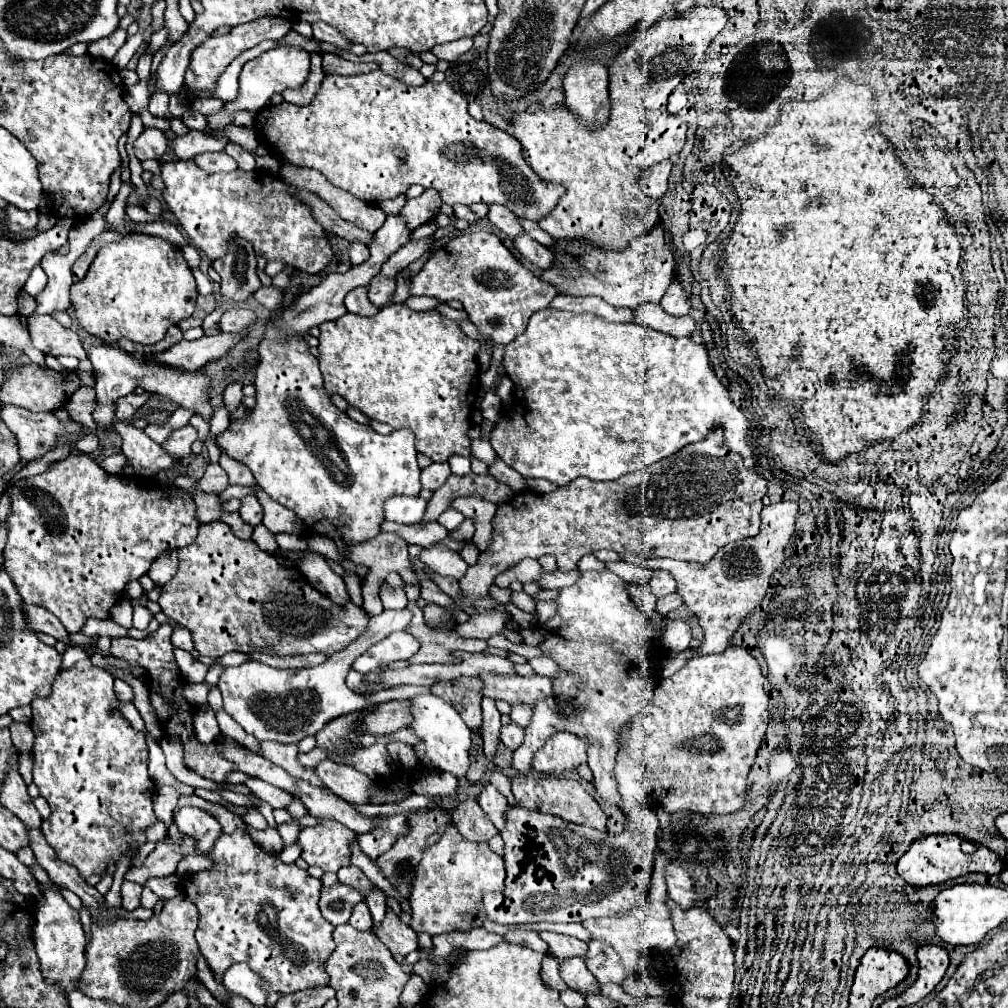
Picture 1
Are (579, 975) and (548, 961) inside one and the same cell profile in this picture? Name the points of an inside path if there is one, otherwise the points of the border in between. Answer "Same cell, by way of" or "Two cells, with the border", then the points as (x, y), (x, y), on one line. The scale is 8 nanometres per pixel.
Two cells, with the border (559, 961), (560, 975), (561, 978), (567, 983), (568, 988)

